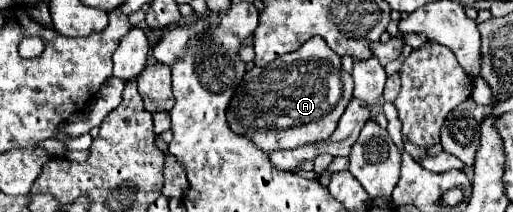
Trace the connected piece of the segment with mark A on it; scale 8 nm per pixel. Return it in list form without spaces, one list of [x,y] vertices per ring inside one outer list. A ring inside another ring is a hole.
[[[313,36],[299,50],[279,56],[267,66],[255,66],[245,72],[241,92],[237,92],[227,108],[227,122],[237,132],[253,140],[263,152],[293,150],[309,142],[327,140],[349,100],[353,98],[353,80],[341,68],[341,58],[327,46],[321,36]],[[275,120],[287,120],[287,128],[279,128]]]

